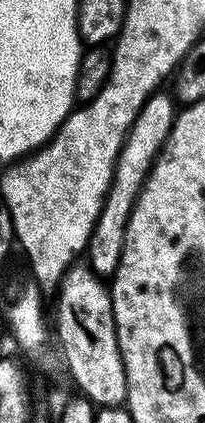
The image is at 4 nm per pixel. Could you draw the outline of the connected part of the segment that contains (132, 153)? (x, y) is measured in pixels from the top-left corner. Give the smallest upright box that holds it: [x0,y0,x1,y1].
[88,91,176,279]

